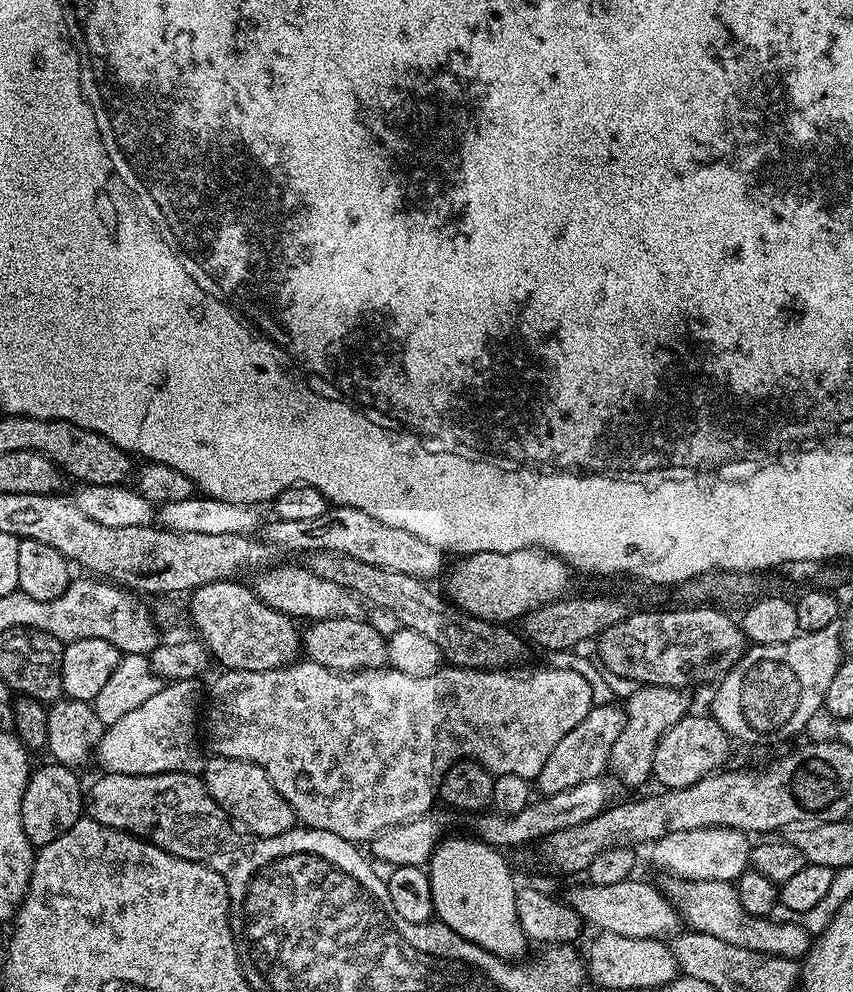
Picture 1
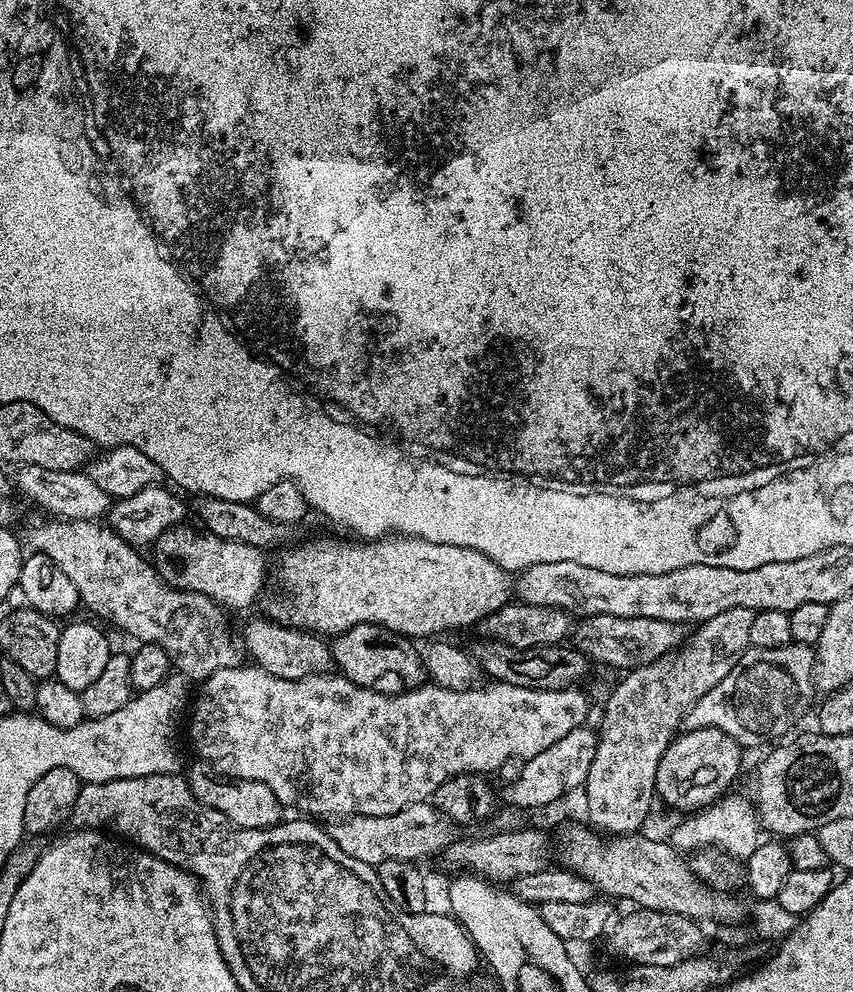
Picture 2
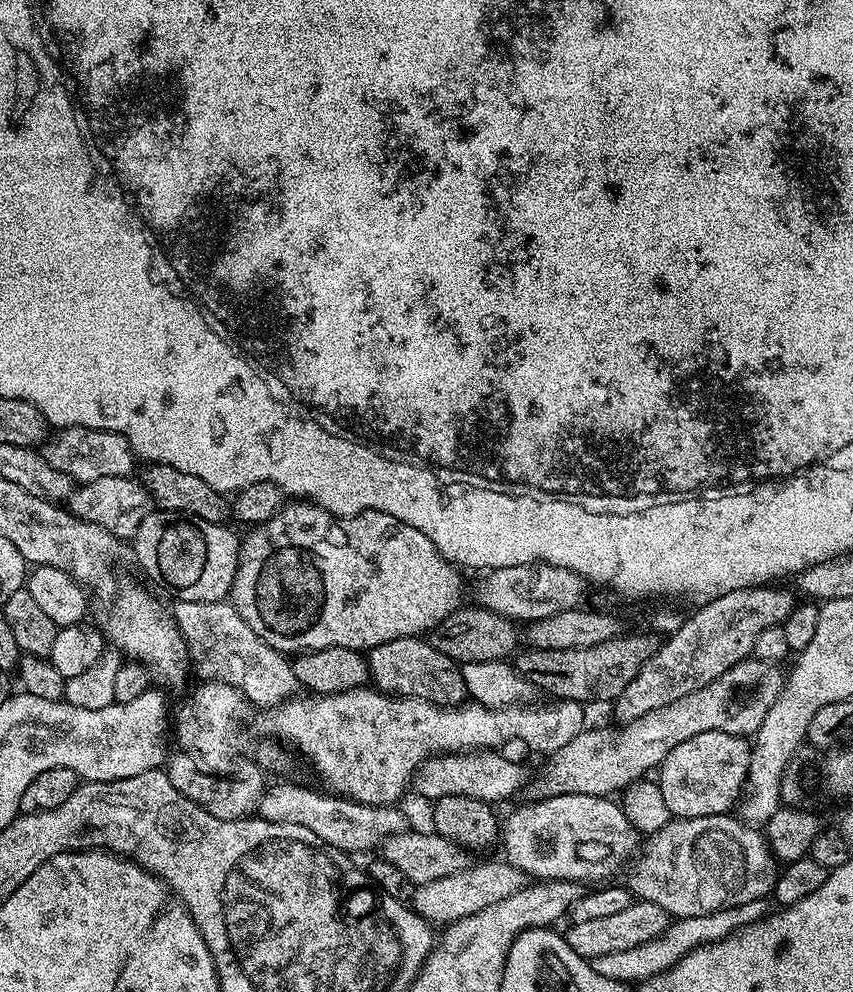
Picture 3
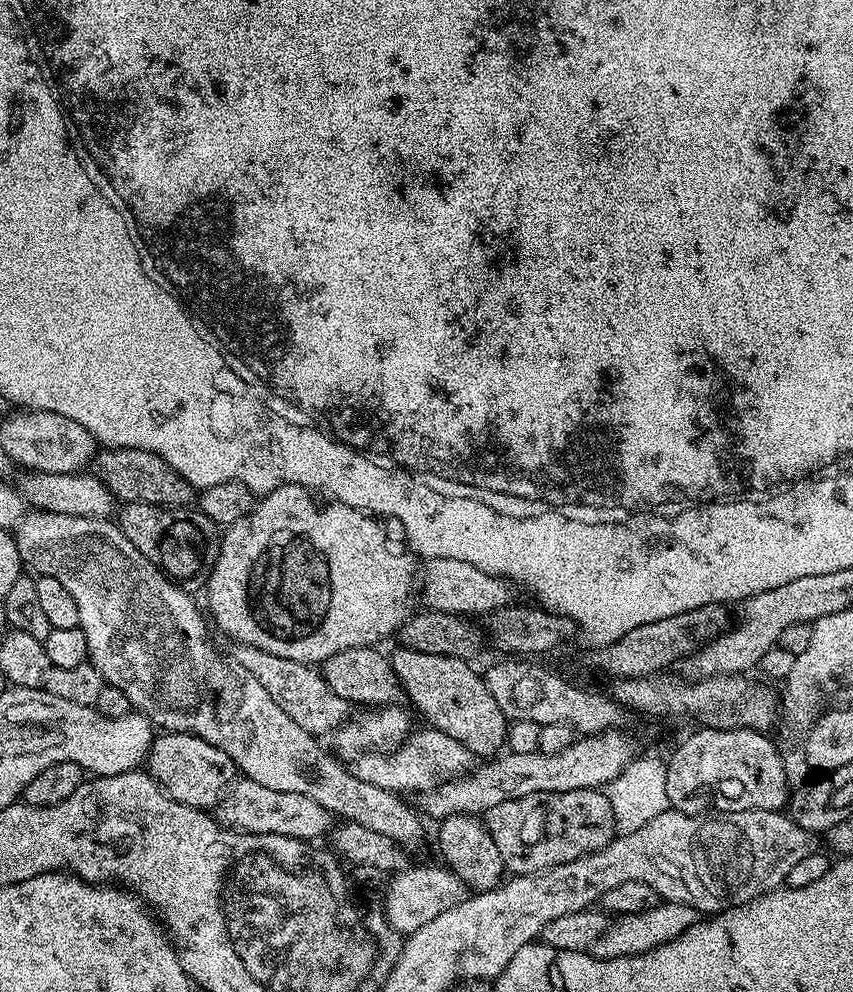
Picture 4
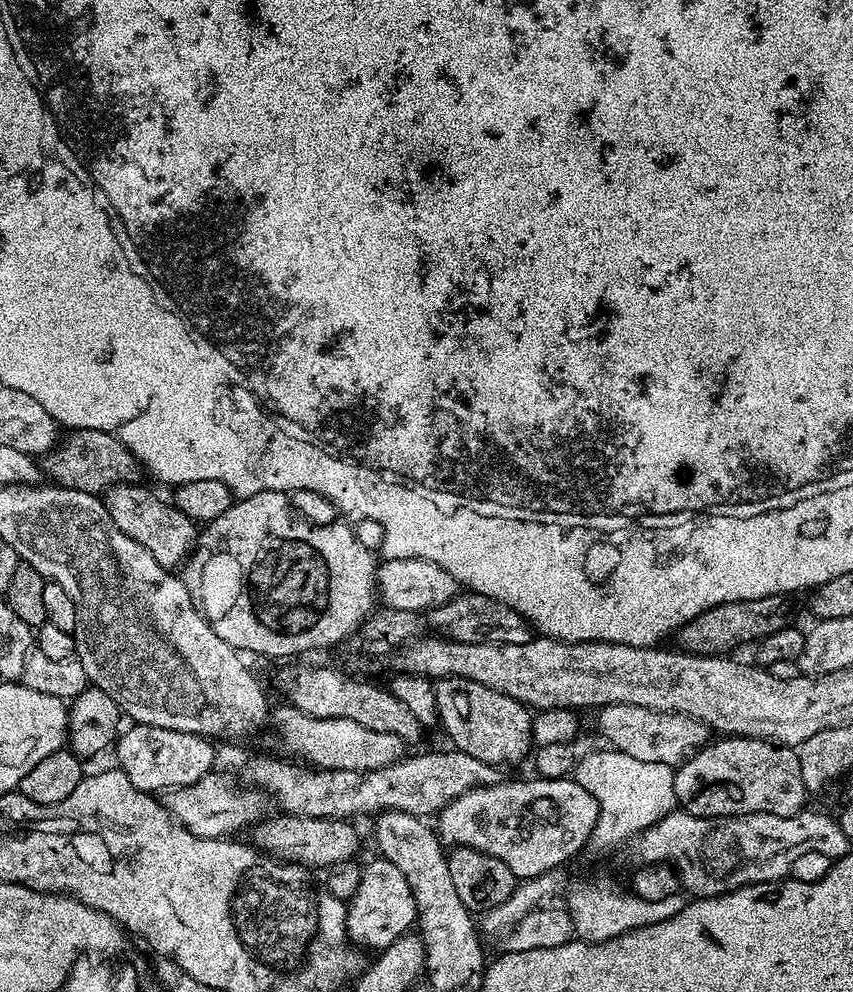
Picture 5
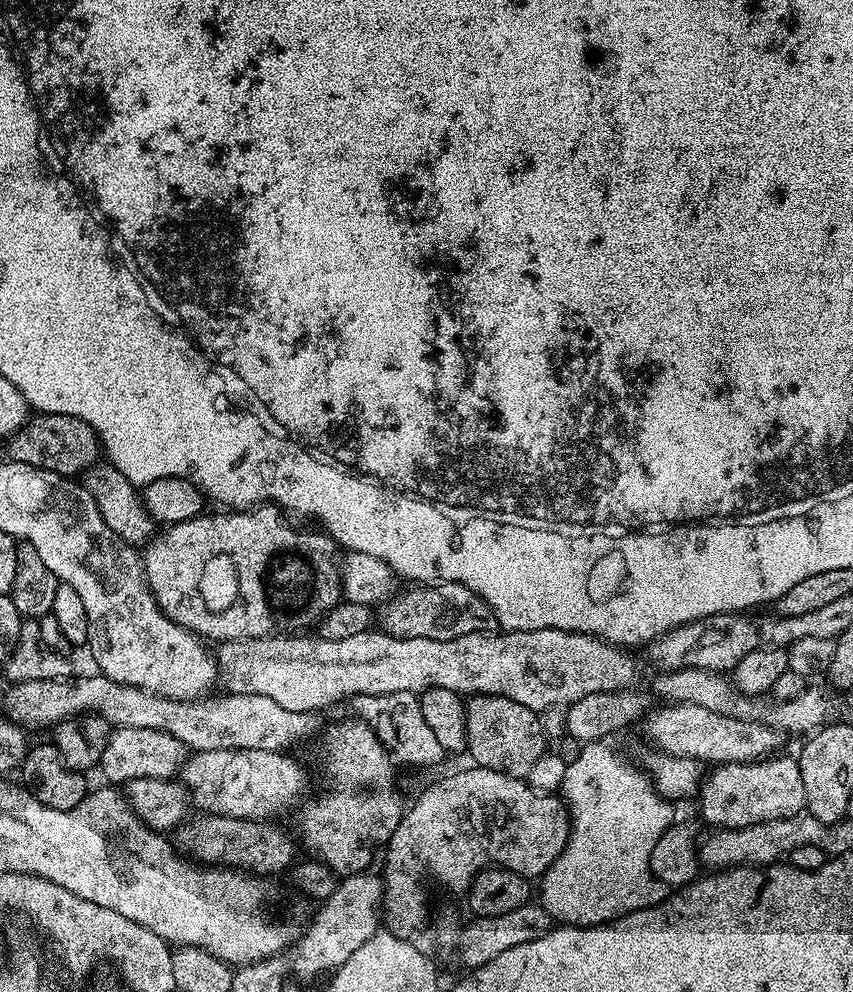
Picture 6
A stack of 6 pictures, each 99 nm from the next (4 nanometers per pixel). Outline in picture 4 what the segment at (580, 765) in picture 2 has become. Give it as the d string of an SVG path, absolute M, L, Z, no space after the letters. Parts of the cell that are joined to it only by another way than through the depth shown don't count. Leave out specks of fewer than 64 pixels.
M424 726L421 732L413 731L391 750L369 750L357 755L353 760L356 761L350 764L352 775L362 778L362 782L382 786L397 794L429 792L448 780L465 775L474 764L474 757L469 748L462 746L462 742L450 738L450 734L442 734L431 726Z

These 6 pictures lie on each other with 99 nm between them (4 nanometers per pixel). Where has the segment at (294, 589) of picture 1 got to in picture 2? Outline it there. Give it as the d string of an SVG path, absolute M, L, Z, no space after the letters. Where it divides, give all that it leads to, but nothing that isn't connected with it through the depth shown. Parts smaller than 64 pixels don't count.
M187 523L178 524L156 539L154 567L163 580L174 588L181 588L184 592L202 594L225 609L248 608L256 599L259 601L265 591L265 553L246 542L218 538L209 532L203 530L195 532L188 527Z

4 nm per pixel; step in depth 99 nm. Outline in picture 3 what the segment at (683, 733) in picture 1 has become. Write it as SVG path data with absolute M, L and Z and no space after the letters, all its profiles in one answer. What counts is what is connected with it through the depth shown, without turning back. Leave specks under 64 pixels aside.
M718 730L694 734L694 738L686 738L686 742L674 746L658 769L662 798L673 817L689 820L731 813L748 782L751 753L751 743L745 737Z

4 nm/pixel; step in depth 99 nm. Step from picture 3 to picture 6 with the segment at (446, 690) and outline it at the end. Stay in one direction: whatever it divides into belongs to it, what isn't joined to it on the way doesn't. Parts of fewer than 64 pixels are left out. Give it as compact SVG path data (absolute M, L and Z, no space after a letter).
M469 695L464 708L468 739L466 752L472 755L471 763L495 772L505 772L507 776L527 777L534 762L538 762L546 751L541 717L531 708L522 706L522 702L514 702L505 696Z

